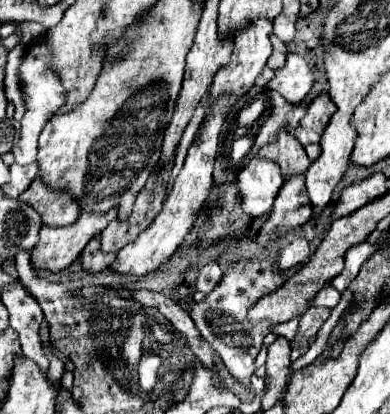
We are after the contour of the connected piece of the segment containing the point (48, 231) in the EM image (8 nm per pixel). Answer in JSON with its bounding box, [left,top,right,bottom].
[31,209,117,271]

